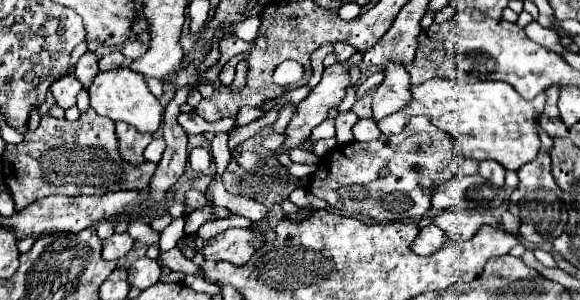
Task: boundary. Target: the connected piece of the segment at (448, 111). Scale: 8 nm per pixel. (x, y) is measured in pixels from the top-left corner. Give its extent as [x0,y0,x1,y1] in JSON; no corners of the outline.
[377,80,545,170]

